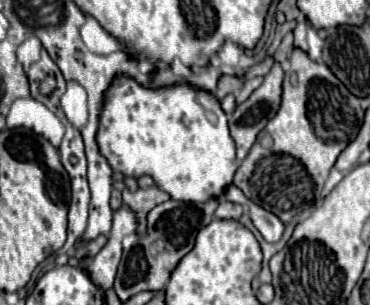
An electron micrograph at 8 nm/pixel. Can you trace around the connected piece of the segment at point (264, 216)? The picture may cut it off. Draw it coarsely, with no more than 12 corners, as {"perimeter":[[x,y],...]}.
{"perimeter":[[249,203],[249,217],[265,241],[277,243],[283,223],[273,213]]}

